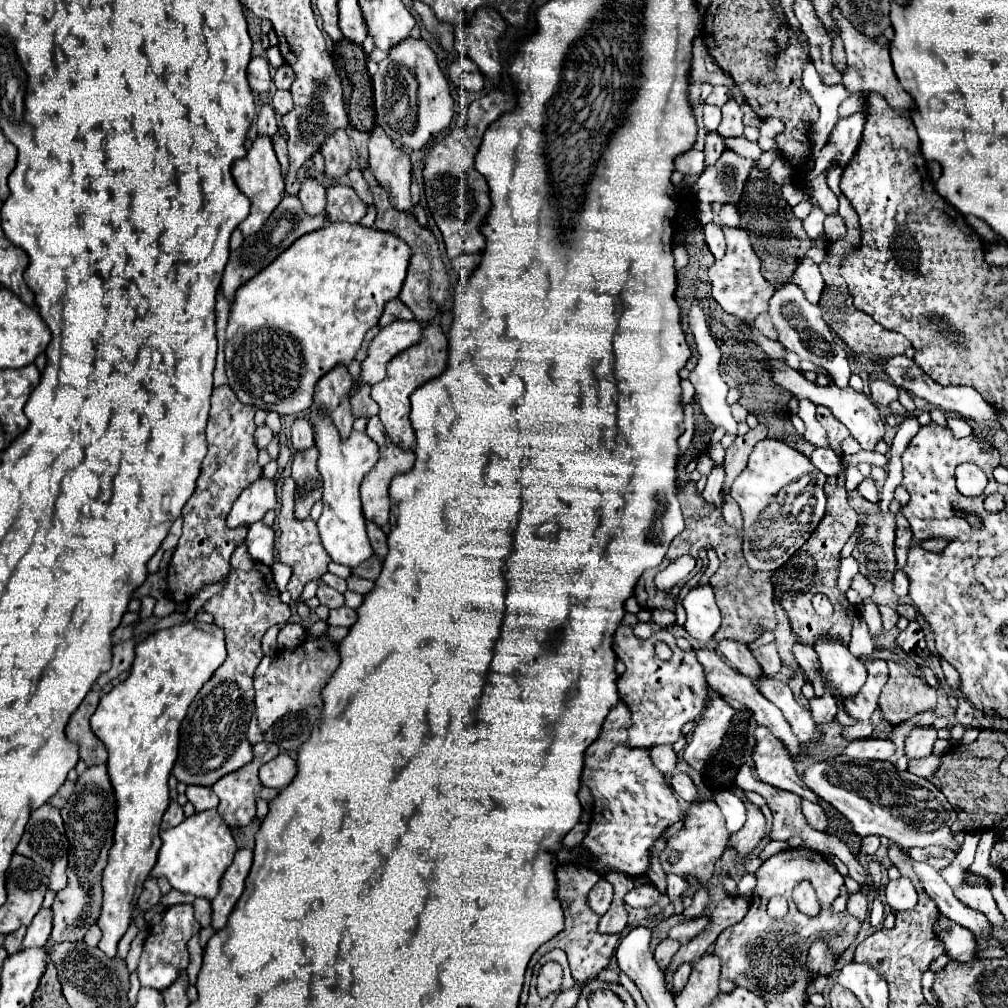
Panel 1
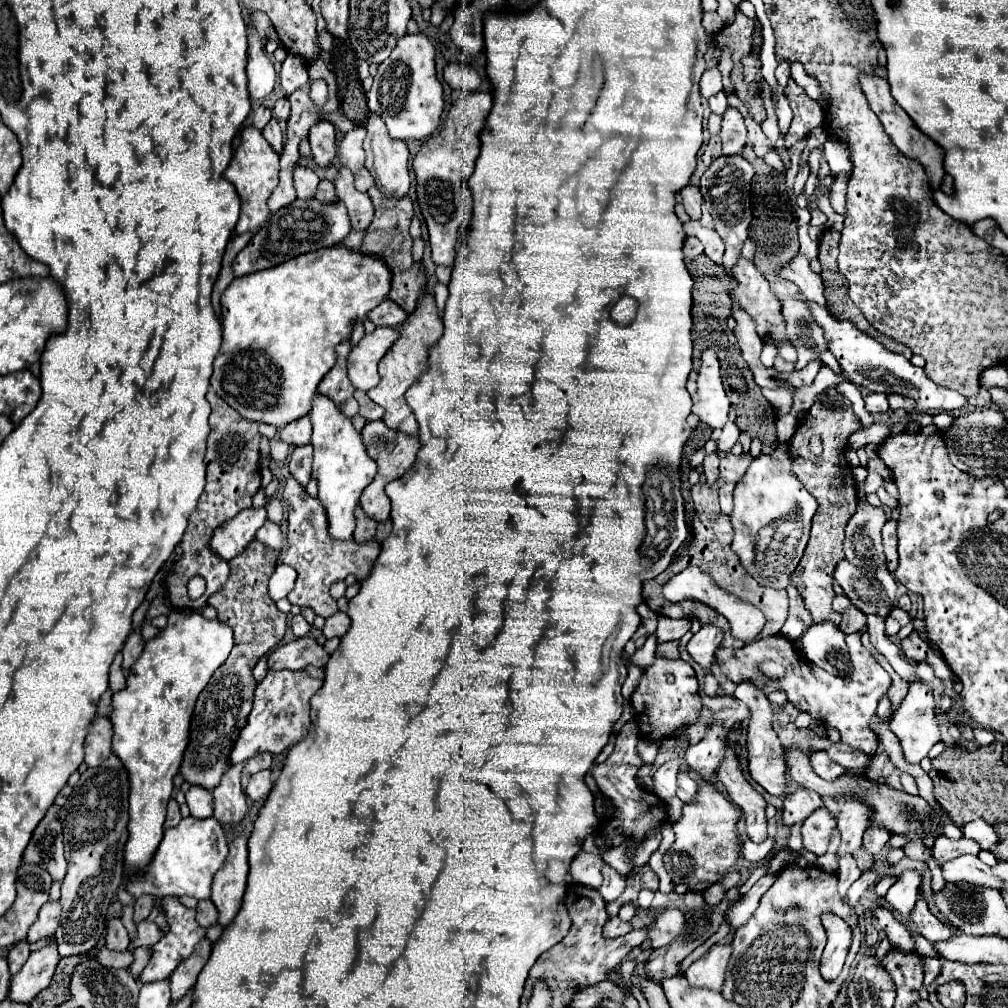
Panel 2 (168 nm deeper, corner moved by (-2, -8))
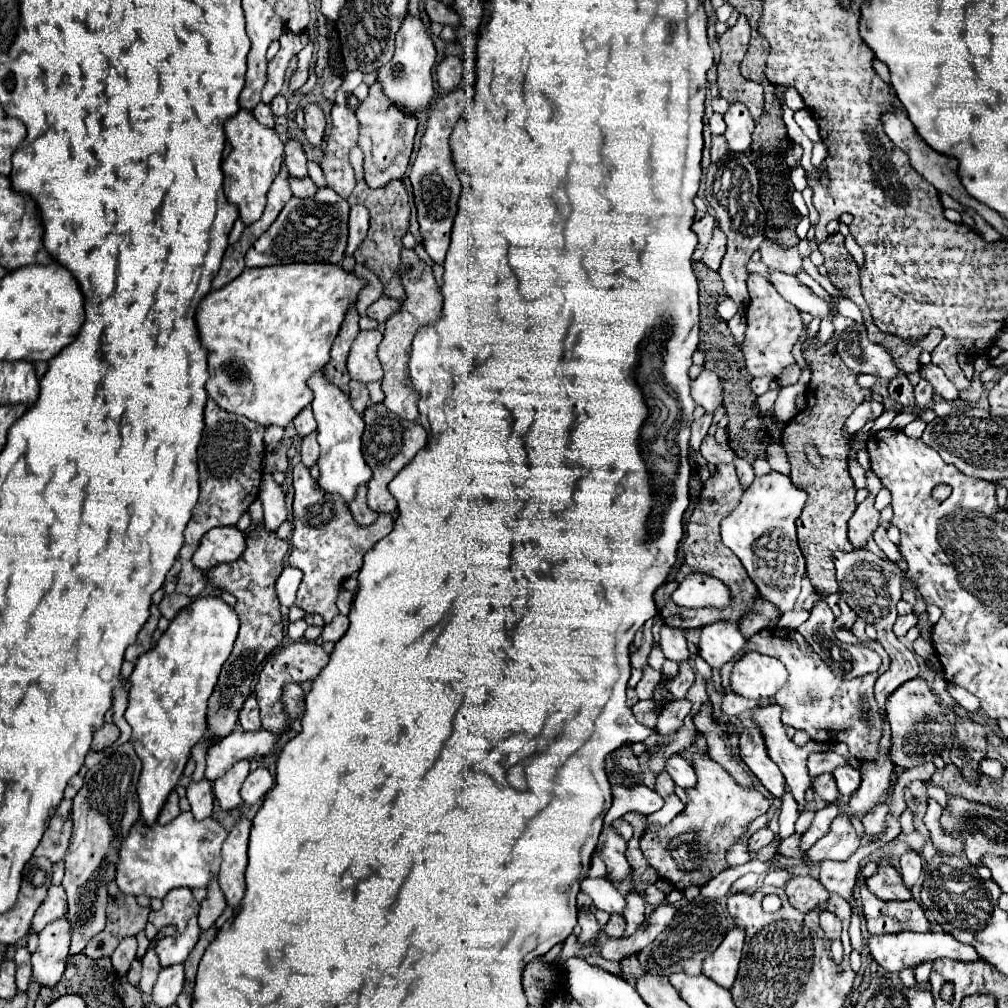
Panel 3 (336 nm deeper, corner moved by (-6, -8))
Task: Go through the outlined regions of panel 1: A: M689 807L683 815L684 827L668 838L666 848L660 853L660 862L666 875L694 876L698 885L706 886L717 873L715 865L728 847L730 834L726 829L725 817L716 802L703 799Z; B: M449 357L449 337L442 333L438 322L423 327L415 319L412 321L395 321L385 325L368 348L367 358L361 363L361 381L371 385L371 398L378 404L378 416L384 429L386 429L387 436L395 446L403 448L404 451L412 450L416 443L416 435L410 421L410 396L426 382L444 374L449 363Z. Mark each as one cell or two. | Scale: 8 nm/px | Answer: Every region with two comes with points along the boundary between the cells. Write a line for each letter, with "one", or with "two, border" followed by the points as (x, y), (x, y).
A: one
B: two, border (423, 327), (421, 339), (396, 355), (386, 365), (385, 376), (379, 382), (371, 385)

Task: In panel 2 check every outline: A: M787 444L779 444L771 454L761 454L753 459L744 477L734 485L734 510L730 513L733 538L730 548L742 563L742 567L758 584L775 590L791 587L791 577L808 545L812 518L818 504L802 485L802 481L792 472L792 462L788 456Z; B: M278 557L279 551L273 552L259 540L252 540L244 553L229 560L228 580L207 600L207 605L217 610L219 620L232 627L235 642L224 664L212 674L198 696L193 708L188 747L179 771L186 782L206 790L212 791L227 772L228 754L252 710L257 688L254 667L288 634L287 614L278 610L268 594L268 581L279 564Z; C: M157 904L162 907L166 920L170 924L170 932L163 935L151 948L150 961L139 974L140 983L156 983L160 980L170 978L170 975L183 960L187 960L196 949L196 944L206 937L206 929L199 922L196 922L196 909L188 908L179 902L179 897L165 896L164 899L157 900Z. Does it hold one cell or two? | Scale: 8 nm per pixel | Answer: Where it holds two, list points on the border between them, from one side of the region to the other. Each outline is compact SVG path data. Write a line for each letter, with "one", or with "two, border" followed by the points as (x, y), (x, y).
A: one
B: one
C: one

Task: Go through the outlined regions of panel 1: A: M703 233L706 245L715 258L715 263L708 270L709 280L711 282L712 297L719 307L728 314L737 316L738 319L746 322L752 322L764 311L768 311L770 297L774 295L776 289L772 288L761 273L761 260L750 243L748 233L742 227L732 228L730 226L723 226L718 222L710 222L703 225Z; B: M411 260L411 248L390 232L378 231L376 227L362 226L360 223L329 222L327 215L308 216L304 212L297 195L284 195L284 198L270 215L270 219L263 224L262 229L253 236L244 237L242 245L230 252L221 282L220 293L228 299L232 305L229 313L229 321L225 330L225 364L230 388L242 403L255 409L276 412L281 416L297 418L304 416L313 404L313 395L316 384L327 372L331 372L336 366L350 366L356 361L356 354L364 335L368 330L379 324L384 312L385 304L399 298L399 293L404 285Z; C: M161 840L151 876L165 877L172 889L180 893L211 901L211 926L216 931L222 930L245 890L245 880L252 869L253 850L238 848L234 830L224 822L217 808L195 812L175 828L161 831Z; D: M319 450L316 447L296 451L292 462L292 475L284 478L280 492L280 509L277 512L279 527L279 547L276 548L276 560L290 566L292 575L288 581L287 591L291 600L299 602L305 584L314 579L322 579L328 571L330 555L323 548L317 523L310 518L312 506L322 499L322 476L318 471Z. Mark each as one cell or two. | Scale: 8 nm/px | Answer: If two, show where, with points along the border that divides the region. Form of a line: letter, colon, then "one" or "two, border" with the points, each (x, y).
A: two, border (723, 227), (726, 249), (723, 255), (715, 261)
B: two, border (328, 220), (322, 227), (297, 237), (275, 259), (244, 283), (235, 292), (232, 305)
C: two, border (239, 849), (235, 852), (233, 860), (223, 873), (217, 893), (210, 900)
D: two, border (292, 475), (291, 478), (294, 481), (293, 514), (298, 519), (309, 517)

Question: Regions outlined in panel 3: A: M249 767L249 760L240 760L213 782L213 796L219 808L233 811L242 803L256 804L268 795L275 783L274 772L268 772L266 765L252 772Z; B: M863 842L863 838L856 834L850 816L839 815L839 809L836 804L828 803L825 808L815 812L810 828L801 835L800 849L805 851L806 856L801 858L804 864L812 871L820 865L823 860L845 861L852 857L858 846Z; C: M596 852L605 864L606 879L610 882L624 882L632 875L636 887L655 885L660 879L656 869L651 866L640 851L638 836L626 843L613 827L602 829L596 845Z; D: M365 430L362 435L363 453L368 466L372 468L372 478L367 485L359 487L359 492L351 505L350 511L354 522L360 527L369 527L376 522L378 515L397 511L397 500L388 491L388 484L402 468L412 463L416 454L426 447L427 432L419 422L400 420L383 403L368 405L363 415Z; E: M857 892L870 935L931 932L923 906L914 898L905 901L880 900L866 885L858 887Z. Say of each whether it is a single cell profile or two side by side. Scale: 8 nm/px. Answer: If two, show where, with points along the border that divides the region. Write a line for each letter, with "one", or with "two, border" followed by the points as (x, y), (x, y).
A: two, border (249, 771), (240, 788), (243, 802)
B: two, border (839, 815), (830, 822), (830, 827), (826, 833), (804, 850)
C: two, border (627, 843), (626, 857), (632, 868), (632, 874)
D: two, border (367, 485), (366, 504), (379, 513)
E: one

